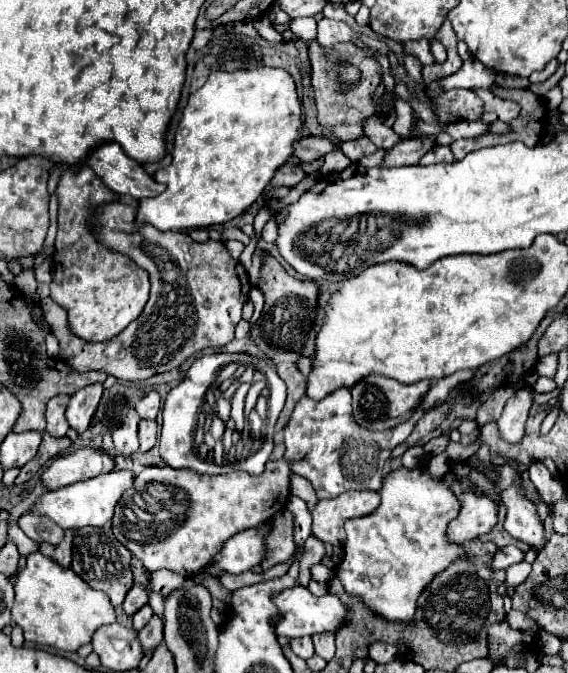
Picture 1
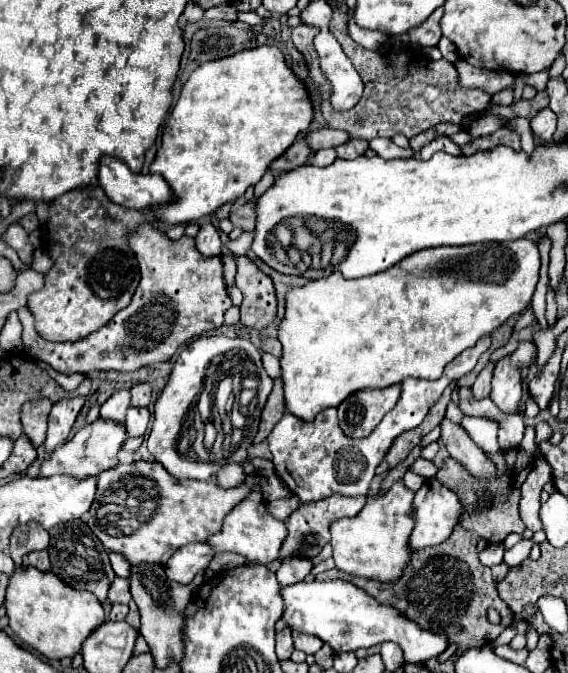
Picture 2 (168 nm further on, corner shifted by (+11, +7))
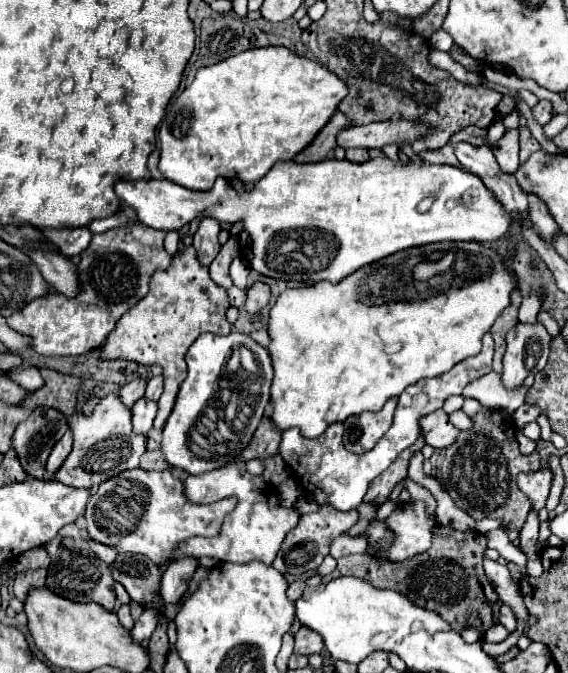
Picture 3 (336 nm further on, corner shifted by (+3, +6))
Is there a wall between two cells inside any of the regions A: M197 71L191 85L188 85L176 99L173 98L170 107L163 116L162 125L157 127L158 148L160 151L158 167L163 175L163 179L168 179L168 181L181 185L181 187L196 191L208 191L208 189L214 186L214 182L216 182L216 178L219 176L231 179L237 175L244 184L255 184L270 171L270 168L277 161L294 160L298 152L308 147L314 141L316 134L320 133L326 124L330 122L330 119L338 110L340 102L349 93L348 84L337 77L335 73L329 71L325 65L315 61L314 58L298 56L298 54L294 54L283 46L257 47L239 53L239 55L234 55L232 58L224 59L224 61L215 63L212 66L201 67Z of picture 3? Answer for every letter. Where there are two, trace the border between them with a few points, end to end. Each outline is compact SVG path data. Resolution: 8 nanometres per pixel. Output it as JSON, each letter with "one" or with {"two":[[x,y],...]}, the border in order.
{"A":"one"}

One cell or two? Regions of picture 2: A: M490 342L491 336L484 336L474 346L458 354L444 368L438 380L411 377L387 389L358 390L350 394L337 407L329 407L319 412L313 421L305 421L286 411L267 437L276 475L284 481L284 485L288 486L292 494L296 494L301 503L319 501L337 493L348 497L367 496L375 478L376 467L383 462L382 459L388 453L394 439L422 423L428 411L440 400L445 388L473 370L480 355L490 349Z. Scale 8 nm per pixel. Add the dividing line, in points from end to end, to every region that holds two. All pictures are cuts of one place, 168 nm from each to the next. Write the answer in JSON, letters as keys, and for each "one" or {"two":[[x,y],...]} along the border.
{"A":{"two":[[401,383],[395,405],[366,436],[351,437],[345,433],[339,427],[337,407]]}}

